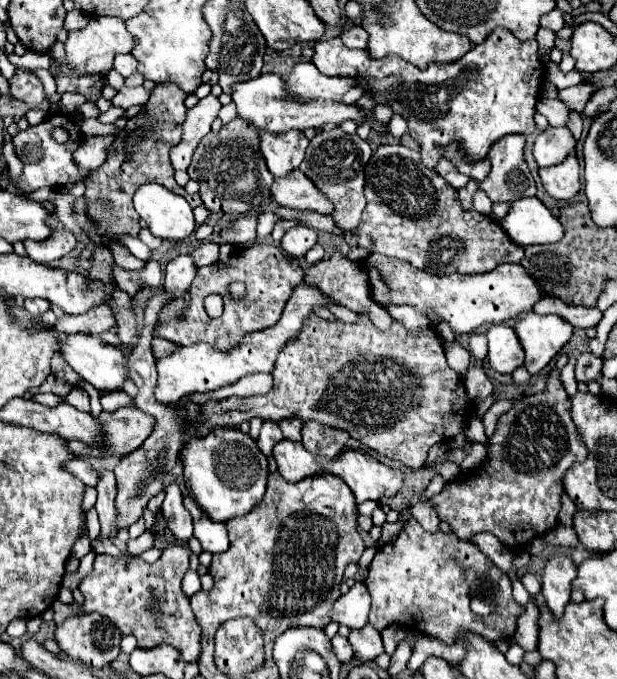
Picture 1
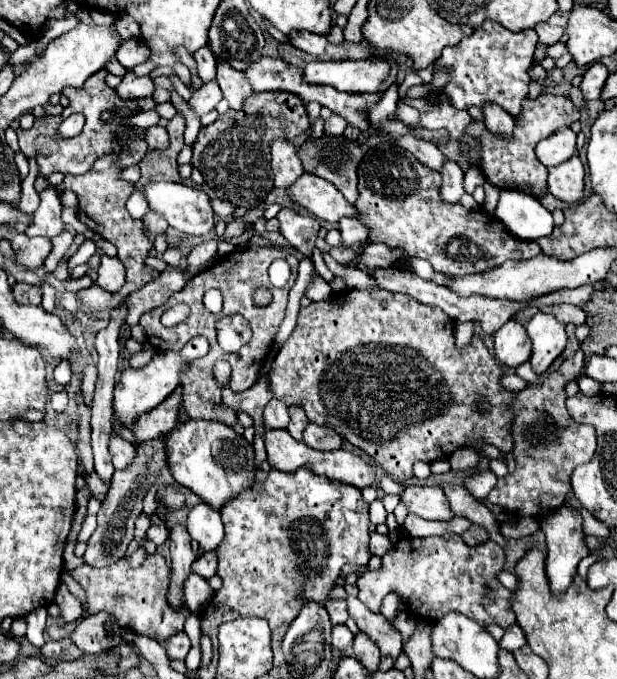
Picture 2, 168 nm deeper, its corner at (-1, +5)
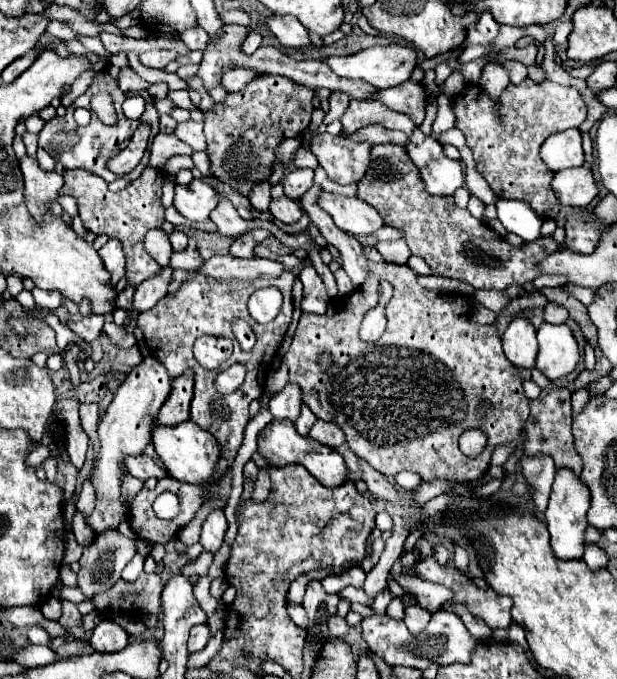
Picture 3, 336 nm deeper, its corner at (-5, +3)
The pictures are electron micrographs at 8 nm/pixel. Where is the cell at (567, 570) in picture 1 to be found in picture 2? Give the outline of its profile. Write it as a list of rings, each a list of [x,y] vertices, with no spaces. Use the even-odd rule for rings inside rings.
[[[561,506],[553,514],[545,516],[541,522],[541,530],[547,536],[547,560],[545,560],[545,574],[549,580],[549,586],[553,592],[563,592],[567,586],[571,586],[573,576],[577,572],[577,564],[589,554],[585,542],[583,542],[583,528],[581,528],[581,516],[577,512],[571,512],[567,506]]]

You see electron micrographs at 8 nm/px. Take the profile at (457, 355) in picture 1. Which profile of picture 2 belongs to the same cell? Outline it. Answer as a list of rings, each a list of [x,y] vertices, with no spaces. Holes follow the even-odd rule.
[[[471,322],[455,326],[455,348],[457,350],[465,350],[469,346],[471,338],[473,338],[473,324]]]

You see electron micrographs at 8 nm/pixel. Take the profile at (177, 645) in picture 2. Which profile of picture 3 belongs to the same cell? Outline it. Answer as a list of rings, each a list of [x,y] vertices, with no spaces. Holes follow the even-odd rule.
[[[207,624],[193,626],[189,634],[189,654],[201,652],[207,646],[207,640],[209,640],[209,626]]]

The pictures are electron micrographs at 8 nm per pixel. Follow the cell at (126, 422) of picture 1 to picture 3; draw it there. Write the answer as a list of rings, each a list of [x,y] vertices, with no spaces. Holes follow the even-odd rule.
[[[185,372],[185,376],[177,376],[177,380],[173,380],[171,394],[161,406],[157,422],[165,426],[177,426],[189,420],[191,398],[193,398],[193,372]]]

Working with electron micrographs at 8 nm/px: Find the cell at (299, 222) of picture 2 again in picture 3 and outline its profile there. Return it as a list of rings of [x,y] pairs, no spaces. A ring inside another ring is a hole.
[[[281,196],[279,200],[271,200],[271,214],[283,224],[295,224],[303,216],[303,210],[295,200]],[[273,204],[277,204],[277,206],[273,206]]]

